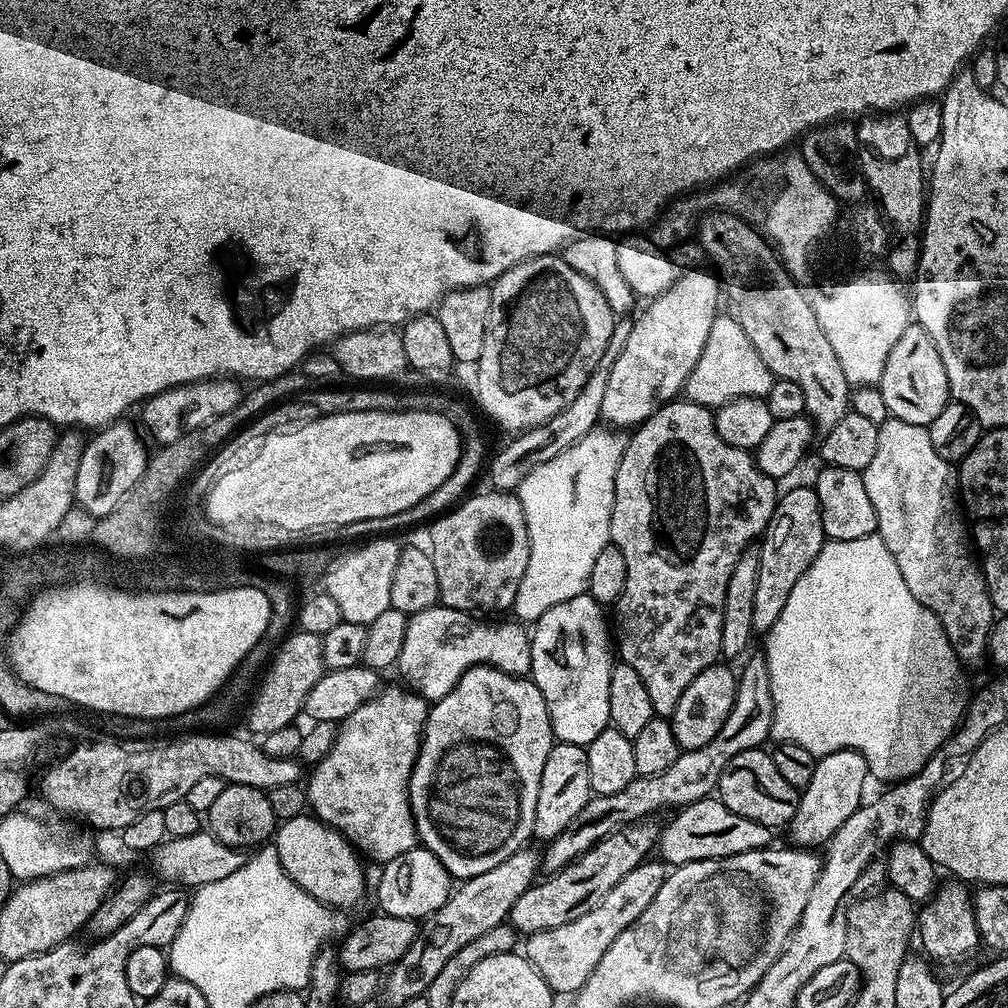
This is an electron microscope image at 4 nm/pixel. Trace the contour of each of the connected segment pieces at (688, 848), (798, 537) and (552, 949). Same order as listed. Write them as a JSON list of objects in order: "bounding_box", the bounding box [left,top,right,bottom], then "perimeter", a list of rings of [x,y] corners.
[{"bounding_box":[658,795,773,866],"perimeter":[[[715,795],[685,804],[673,816],[676,817],[668,825],[663,825],[658,841],[659,855],[668,866],[689,864],[695,860],[721,860],[734,854],[767,848],[773,843],[773,829],[750,822],[750,818],[742,818],[742,814],[734,814],[734,810],[726,807]]]},{"bounding_box":[753,487,826,634],"perimeter":[[[815,487],[792,488],[776,501],[776,509],[768,523],[768,529],[758,544],[760,561],[758,562],[758,586],[754,589],[753,633],[766,634],[778,622],[782,606],[794,582],[806,574],[806,570],[818,558],[826,537],[822,526],[822,510],[818,502]]]},{"bounding_box":[523,858,666,993],"perimeter":[[[649,858],[630,870],[630,874],[626,874],[626,878],[622,878],[622,882],[618,882],[618,886],[614,886],[614,890],[610,890],[610,894],[606,894],[606,898],[602,898],[602,902],[598,902],[590,914],[574,918],[574,922],[566,922],[566,926],[554,926],[554,930],[542,930],[527,937],[528,945],[525,948],[523,945],[523,955],[528,957],[534,970],[542,974],[553,993],[579,992],[586,978],[594,974],[594,966],[602,962],[602,954],[610,950],[610,942],[614,942],[614,938],[618,938],[618,934],[622,934],[622,930],[626,930],[626,926],[630,926],[630,922],[634,922],[634,918],[638,918],[638,914],[642,914],[650,902],[654,902],[654,894],[662,890],[666,875],[665,865],[655,859]]]}]

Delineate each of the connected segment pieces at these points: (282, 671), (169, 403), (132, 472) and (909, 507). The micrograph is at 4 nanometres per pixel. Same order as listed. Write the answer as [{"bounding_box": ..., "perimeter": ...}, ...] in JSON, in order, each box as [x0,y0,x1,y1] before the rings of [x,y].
[{"bounding_box":[247,631,325,738],"perimeter":[[[293,631],[276,649],[275,656],[268,664],[247,705],[249,730],[257,732],[257,737],[262,738],[274,730],[289,727],[295,721],[292,719],[303,713],[306,694],[314,690],[314,682],[322,679],[325,671],[322,637],[309,632]]]},{"bounding_box":[142,378,243,446],"perimeter":[[[209,378],[168,388],[143,403],[142,420],[156,444],[163,446],[177,441],[182,434],[198,429],[208,421],[229,413],[243,396],[241,385],[232,378]]]},{"bounding_box":[72,422,150,518],"perimeter":[[[113,422],[97,431],[93,440],[84,446],[84,453],[78,462],[78,474],[74,478],[72,495],[74,504],[81,512],[88,512],[95,518],[110,514],[118,506],[118,498],[142,478],[150,459],[149,449],[144,449],[140,436],[125,422]]]},{"bounding_box":[862,418,994,660],"perimeter":[[[889,418],[878,425],[874,459],[870,466],[864,468],[862,475],[866,494],[870,494],[870,502],[877,515],[876,532],[882,542],[886,542],[886,550],[894,554],[894,562],[898,562],[898,570],[902,570],[902,578],[906,581],[906,590],[910,590],[919,604],[936,615],[957,660],[985,659],[994,609],[988,584],[984,581],[984,569],[970,543],[965,513],[958,507],[958,472],[953,461],[938,458],[925,425]]]}]

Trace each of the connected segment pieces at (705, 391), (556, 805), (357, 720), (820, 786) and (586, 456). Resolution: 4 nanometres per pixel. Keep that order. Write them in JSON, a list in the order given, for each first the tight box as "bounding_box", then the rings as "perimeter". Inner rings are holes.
[{"bounding_box":[682,315,774,410],"perimeter":[[[717,315],[714,326],[710,326],[710,338],[706,338],[702,358],[698,358],[698,366],[690,370],[682,389],[687,399],[713,410],[721,408],[734,398],[767,397],[774,379],[766,362],[762,362],[761,356],[758,355],[758,350],[754,350],[754,342],[746,338],[746,330],[742,330],[735,315],[724,315]]]},{"bounding_box":[534,743,593,842],"perimeter":[[[553,743],[546,758],[546,766],[542,766],[542,782],[538,786],[538,810],[534,822],[535,839],[551,842],[555,836],[563,834],[576,821],[578,814],[593,795],[587,747]]]},{"bounding_box":[306,687,430,861],"perimeter":[[[381,687],[372,699],[358,706],[354,714],[341,720],[332,749],[311,769],[312,777],[308,784],[306,780],[307,807],[311,815],[339,831],[357,853],[369,861],[393,860],[418,844],[412,805],[408,803],[408,783],[416,755],[420,753],[420,737],[430,704],[407,687],[399,687]]]},{"bounding_box":[790,748,870,850],"perimeter":[[[847,748],[819,757],[810,782],[800,792],[798,810],[790,825],[791,843],[809,850],[819,849],[819,844],[820,847],[827,845],[838,826],[842,826],[842,822],[846,822],[846,818],[860,808],[865,799],[864,783],[867,780],[870,780],[870,773],[866,758],[854,750]]]},{"bounding_box":[510,426,628,622],"perimeter":[[[597,426],[581,440],[575,440],[566,450],[534,465],[530,474],[522,478],[518,495],[528,527],[528,565],[526,574],[522,574],[522,582],[518,582],[518,594],[510,609],[517,621],[535,622],[558,603],[587,593],[590,570],[594,567],[598,554],[602,554],[602,550],[610,542],[614,482],[627,445],[628,436],[623,431]]]}]

